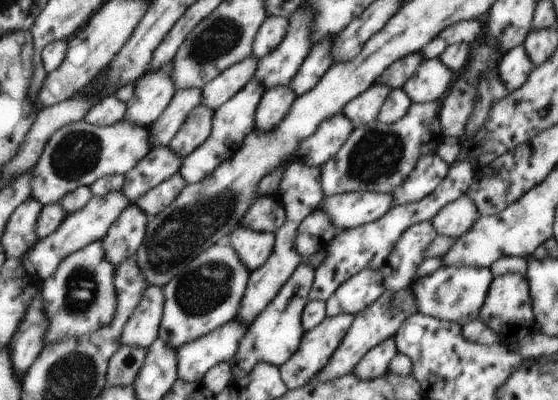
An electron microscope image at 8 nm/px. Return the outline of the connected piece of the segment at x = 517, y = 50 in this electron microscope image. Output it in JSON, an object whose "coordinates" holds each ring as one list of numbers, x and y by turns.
{"coordinates":[[522,45,512,48,501,56,496,72,510,92,517,90,529,76,534,66]]}

